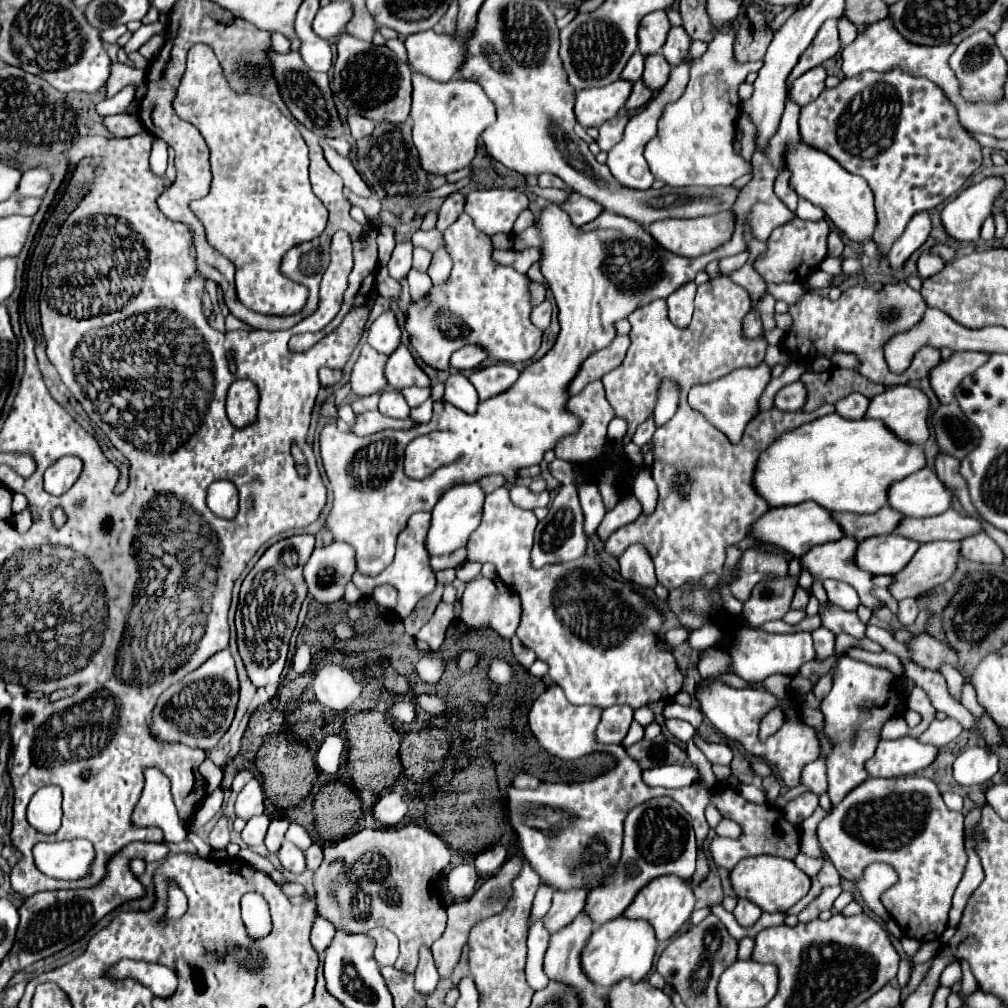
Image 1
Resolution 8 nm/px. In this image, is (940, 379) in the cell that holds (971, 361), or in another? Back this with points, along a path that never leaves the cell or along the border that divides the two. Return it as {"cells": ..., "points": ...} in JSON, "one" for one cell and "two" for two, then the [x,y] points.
{"cells":"one","points":[[953,370]]}

